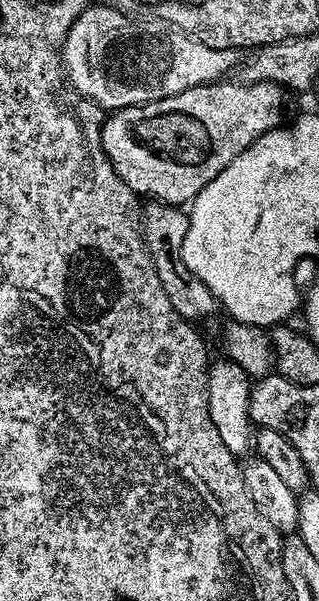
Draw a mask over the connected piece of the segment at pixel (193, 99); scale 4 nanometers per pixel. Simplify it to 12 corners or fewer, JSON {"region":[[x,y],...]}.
{"region":[[278,83],[121,107],[101,144],[138,197],[188,205],[282,126]]}

